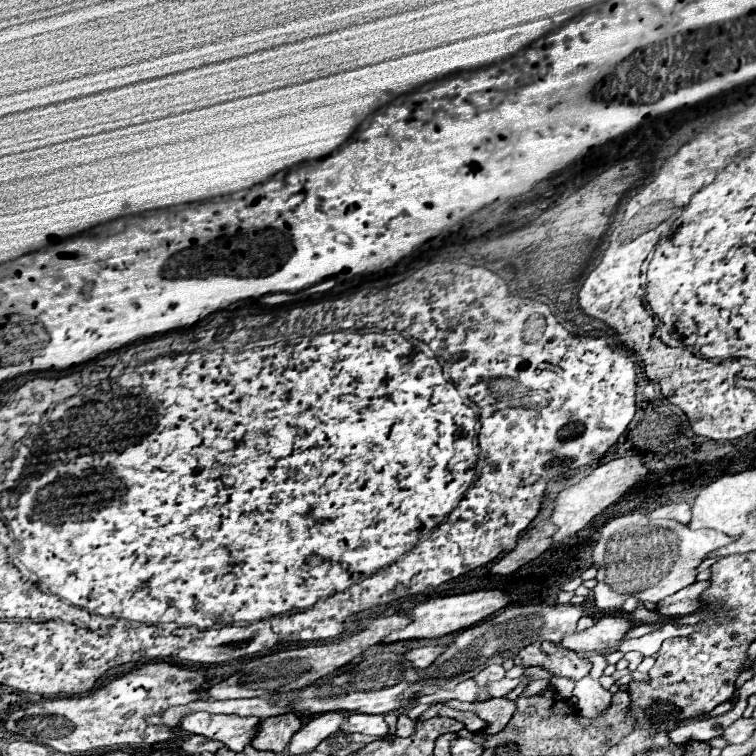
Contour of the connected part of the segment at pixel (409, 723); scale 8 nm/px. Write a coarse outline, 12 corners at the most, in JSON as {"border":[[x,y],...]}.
{"border":[[404,714],[397,720],[395,735],[403,738],[414,733],[416,721]]}

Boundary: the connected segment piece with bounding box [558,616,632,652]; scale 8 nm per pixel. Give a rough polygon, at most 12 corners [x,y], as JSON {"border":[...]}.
{"border":[[604,616],[564,636],[572,652],[606,648],[622,640],[632,622]]}

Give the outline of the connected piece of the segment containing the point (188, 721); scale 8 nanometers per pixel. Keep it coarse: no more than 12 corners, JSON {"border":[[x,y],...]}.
{"border":[[194,712],[180,730],[242,752],[260,718]]}

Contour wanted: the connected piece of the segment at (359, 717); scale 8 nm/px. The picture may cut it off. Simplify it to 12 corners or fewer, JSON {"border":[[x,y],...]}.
{"border":[[350,714],[344,732],[368,736],[388,734],[382,716]]}

